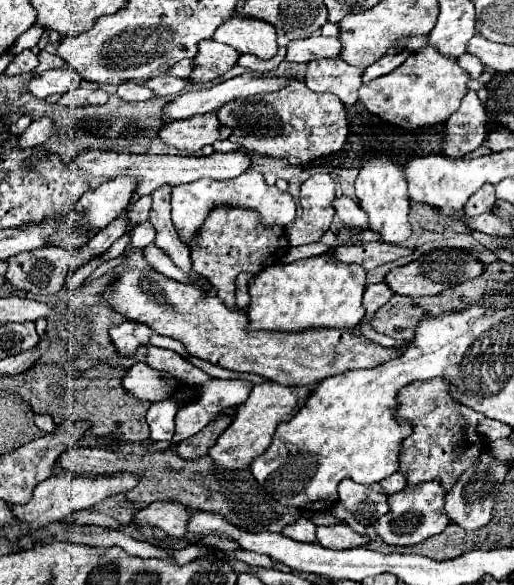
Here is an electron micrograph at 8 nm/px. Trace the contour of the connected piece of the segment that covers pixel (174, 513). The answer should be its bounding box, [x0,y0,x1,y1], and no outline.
[133,502,189,536]

